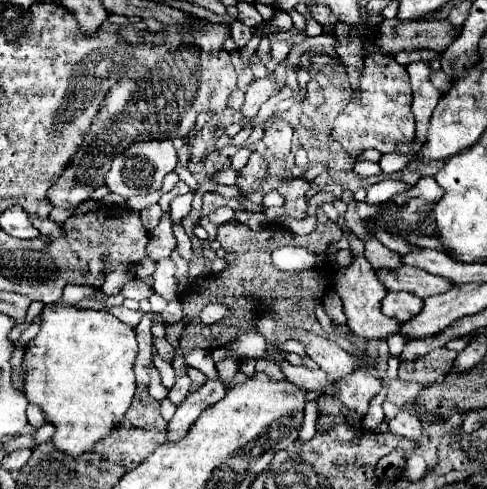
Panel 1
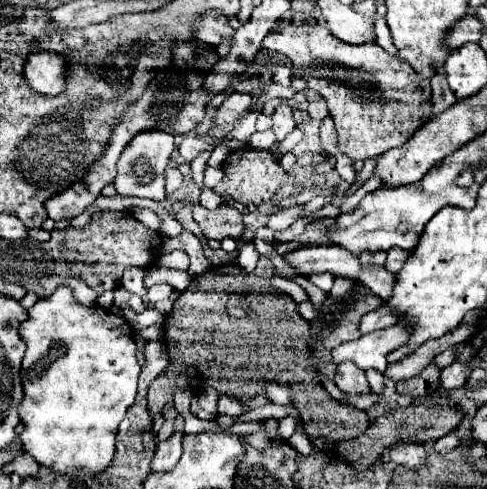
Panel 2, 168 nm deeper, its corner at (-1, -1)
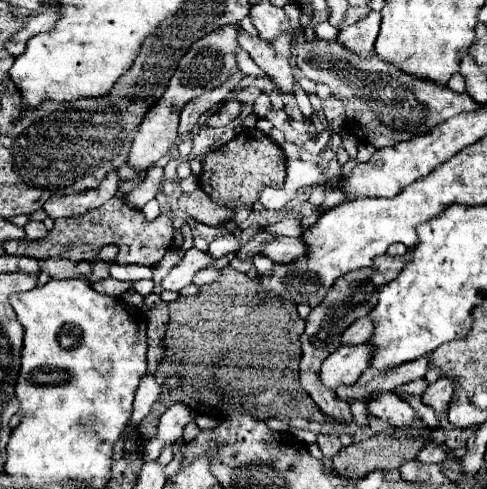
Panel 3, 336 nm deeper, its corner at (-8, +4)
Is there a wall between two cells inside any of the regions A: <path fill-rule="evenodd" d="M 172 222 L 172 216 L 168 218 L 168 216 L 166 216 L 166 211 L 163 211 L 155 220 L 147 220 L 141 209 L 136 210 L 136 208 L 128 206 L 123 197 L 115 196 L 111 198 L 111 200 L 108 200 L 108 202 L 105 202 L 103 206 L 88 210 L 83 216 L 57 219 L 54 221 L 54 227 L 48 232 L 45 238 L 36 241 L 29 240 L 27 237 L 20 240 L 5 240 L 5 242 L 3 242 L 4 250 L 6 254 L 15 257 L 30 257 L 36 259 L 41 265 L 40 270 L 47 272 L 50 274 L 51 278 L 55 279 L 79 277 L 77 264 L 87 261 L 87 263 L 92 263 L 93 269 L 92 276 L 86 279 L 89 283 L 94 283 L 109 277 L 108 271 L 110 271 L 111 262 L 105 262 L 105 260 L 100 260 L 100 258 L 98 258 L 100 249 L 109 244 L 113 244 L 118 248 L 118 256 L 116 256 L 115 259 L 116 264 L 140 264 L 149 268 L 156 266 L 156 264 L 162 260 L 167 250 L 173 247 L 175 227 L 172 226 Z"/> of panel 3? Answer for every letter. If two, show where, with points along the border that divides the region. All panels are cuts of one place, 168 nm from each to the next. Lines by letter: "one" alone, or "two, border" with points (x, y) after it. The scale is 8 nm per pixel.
A: one

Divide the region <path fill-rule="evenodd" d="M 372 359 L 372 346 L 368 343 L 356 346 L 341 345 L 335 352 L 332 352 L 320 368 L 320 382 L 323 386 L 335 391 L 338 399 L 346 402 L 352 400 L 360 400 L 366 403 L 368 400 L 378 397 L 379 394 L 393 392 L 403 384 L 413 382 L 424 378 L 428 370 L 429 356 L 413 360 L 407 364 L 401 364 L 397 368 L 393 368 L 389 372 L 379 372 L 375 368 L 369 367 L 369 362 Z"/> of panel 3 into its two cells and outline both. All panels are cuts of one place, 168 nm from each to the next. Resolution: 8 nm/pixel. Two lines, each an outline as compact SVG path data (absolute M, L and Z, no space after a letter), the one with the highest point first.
M368 343L341 345L324 360L320 368L320 382L331 391L343 385L351 386L369 368L371 359L372 346Z
M429 356L413 360L407 364L401 364L389 372L379 372L375 368L367 368L360 379L351 386L340 386L335 394L338 399L346 402L360 400L366 403L368 400L378 397L379 394L393 392L403 384L424 378L428 370Z

